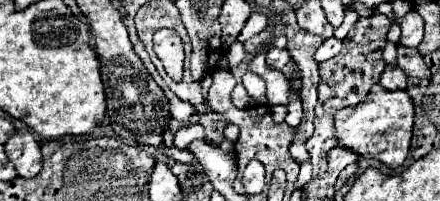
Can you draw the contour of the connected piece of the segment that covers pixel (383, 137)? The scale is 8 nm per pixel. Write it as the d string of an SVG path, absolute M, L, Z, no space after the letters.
M375 85L363 103L337 111L333 127L339 147L351 149L361 157L373 157L395 169L403 165L409 153L413 131L413 101L407 91L387 91L381 85Z

